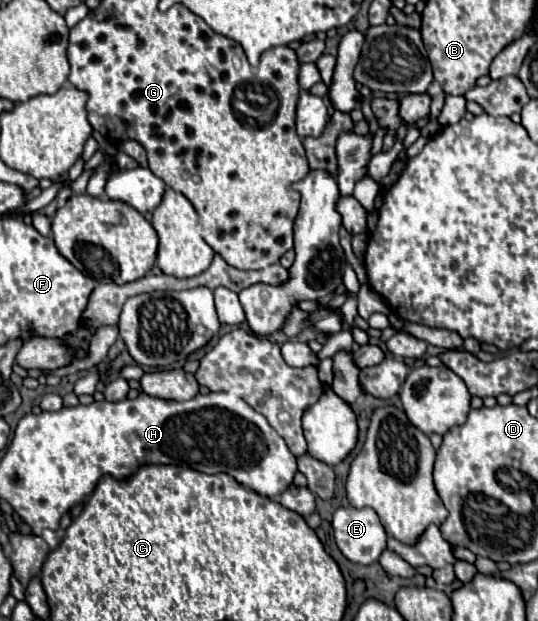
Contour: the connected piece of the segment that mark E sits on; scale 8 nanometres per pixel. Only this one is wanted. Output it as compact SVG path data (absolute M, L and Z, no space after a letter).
M339 507L333 513L331 525L337 547L353 563L371 565L385 549L385 529L377 513L369 507Z

